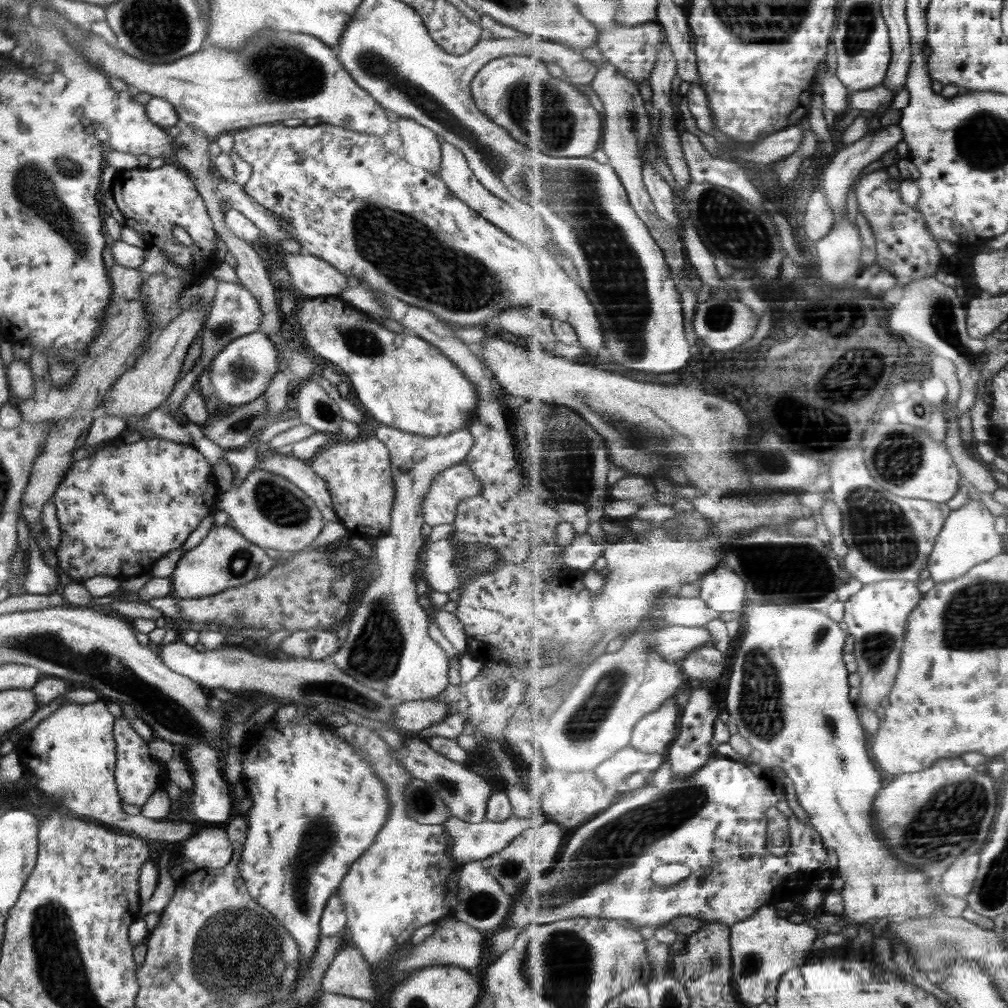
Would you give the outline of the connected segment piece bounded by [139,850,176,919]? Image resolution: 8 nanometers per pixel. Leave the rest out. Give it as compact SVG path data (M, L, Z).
M165 850L164 855L158 863L159 880L156 890L152 893L147 903L142 903L139 917L144 919L150 912L161 913L173 897L176 887L176 881L170 876L169 865L174 859L170 851Z

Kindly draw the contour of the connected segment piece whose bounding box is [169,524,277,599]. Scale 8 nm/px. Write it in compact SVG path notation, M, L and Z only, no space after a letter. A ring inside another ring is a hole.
M230 524L213 525L208 535L178 560L174 573L170 575L175 597L200 599L223 592L227 589L249 584L252 580L266 575L275 565L277 559L268 557L261 549L246 540Z

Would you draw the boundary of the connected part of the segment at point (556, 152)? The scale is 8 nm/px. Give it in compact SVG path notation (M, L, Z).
M510 55L495 58L474 76L471 83L471 94L476 107L494 123L506 129L517 142L524 144L529 150L552 152L552 156L590 157L600 148L602 142L602 116L598 108L592 106L592 100L561 76L552 76L557 70L543 58L535 59L526 55Z

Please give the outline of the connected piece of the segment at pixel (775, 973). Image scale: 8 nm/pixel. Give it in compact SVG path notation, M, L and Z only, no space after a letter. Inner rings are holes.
M760 908L758 914L743 920L733 926L733 973L735 985L741 993L741 999L756 1006L764 1004L770 996L777 996L780 980L784 978L786 972L790 972L796 966L804 966L810 960L811 952L814 949L816 940L821 936L821 932L815 929L813 922L796 922L794 919L779 917L777 908Z

